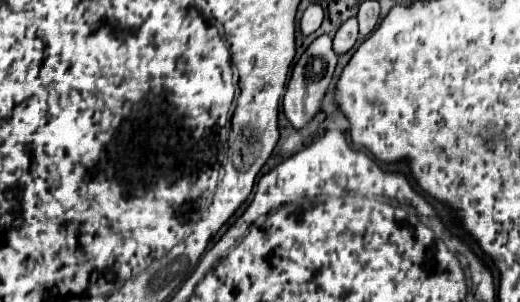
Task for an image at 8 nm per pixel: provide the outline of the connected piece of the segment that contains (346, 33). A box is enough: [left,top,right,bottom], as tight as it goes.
[333,18,359,56]

